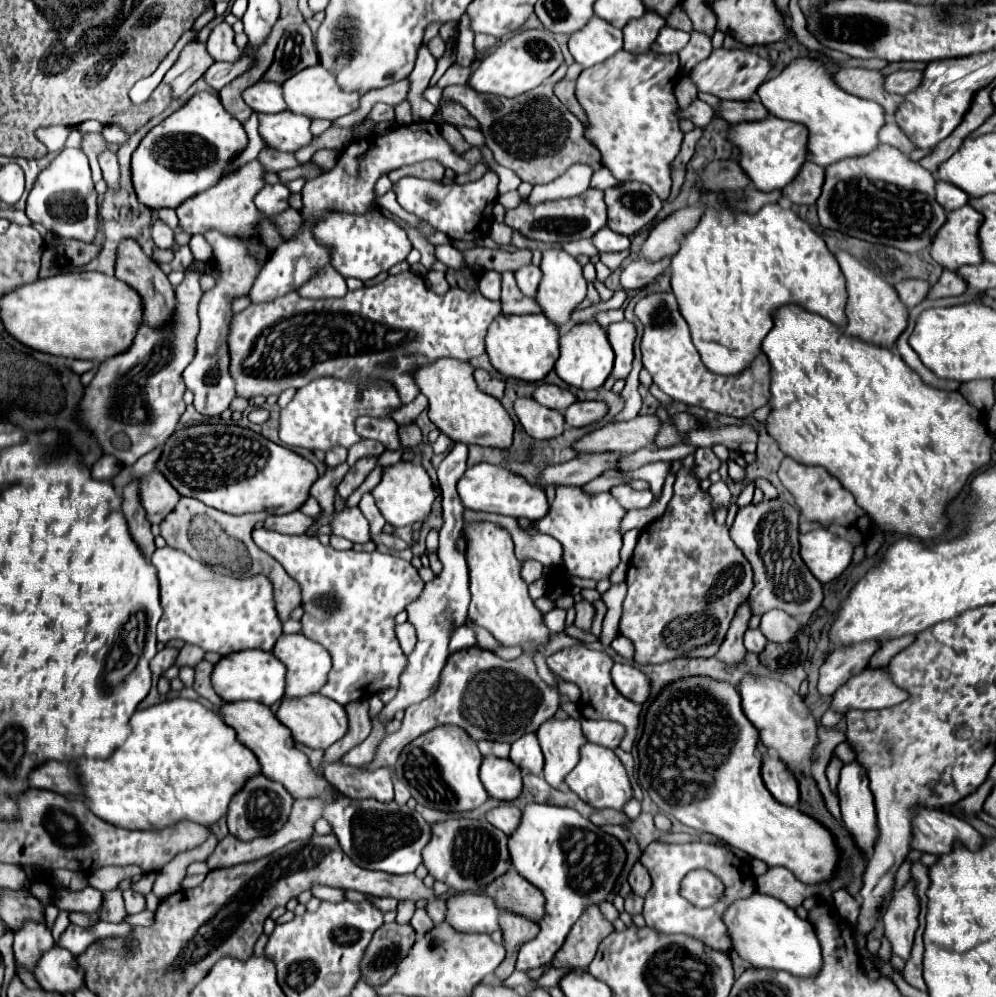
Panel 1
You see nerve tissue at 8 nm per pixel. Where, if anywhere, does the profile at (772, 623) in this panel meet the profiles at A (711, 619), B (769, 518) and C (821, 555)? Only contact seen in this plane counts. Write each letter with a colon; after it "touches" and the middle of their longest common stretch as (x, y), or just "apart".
A: apart
B: touches (784, 611)
C: apart

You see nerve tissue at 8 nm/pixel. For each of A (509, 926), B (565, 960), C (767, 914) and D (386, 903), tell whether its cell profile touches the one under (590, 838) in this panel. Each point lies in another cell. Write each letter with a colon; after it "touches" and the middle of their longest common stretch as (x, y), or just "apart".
A: touches (524, 944)
B: touches (571, 929)
C: apart
D: apart

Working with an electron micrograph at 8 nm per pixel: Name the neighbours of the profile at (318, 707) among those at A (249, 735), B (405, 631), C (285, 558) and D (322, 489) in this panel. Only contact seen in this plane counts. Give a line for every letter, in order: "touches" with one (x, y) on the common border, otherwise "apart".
A: touches (287, 728)
B: apart
C: touches (332, 699)
D: apart

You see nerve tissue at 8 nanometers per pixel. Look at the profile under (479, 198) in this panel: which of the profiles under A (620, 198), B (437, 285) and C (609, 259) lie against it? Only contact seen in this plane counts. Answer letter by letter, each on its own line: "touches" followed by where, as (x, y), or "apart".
A: apart
B: apart
C: apart

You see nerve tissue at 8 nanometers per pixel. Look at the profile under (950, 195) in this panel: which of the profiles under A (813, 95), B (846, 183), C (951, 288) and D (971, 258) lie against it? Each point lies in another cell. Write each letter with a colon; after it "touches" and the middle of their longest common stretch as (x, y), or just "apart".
A: apart
B: touches (935, 198)
C: apart
D: touches (957, 208)

